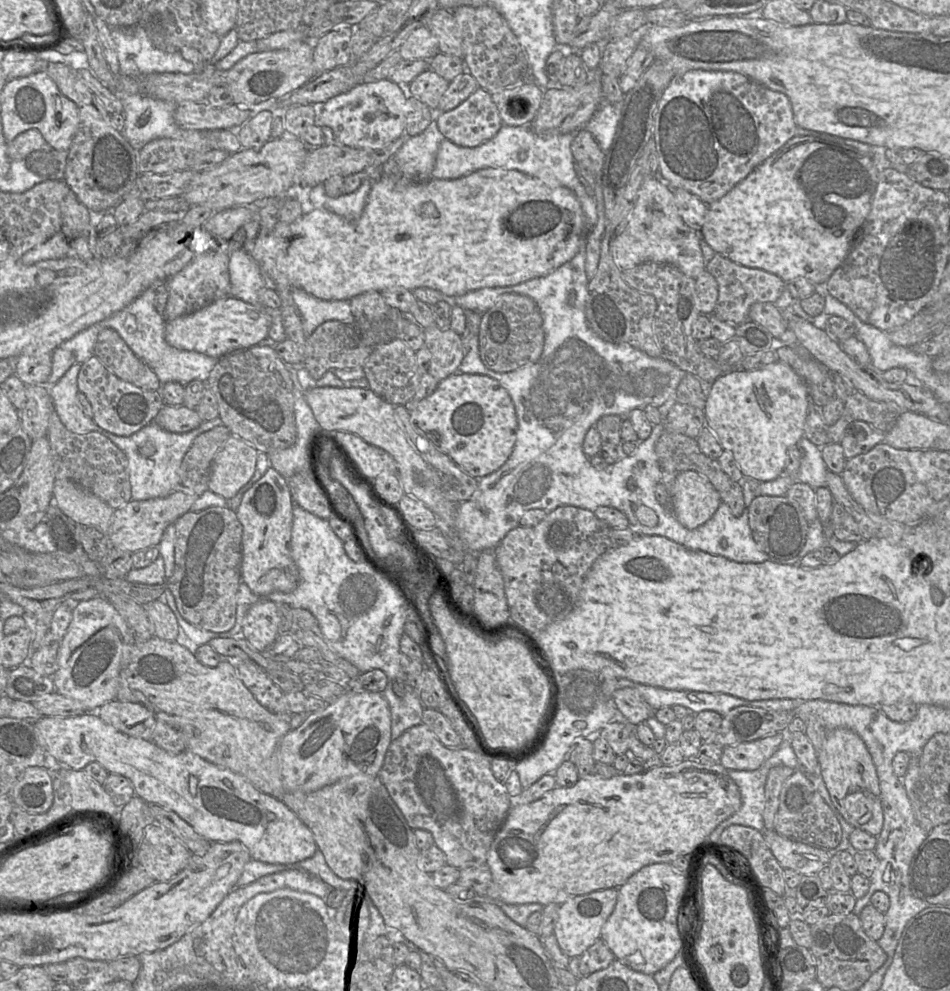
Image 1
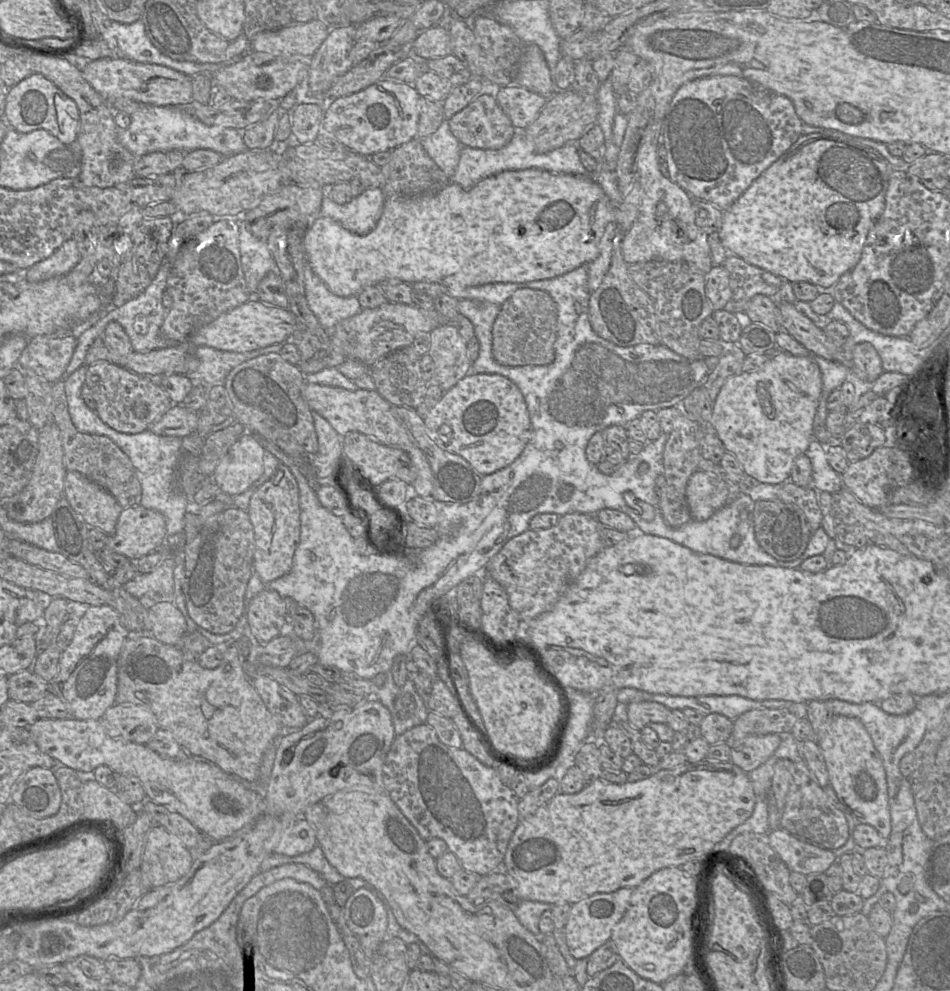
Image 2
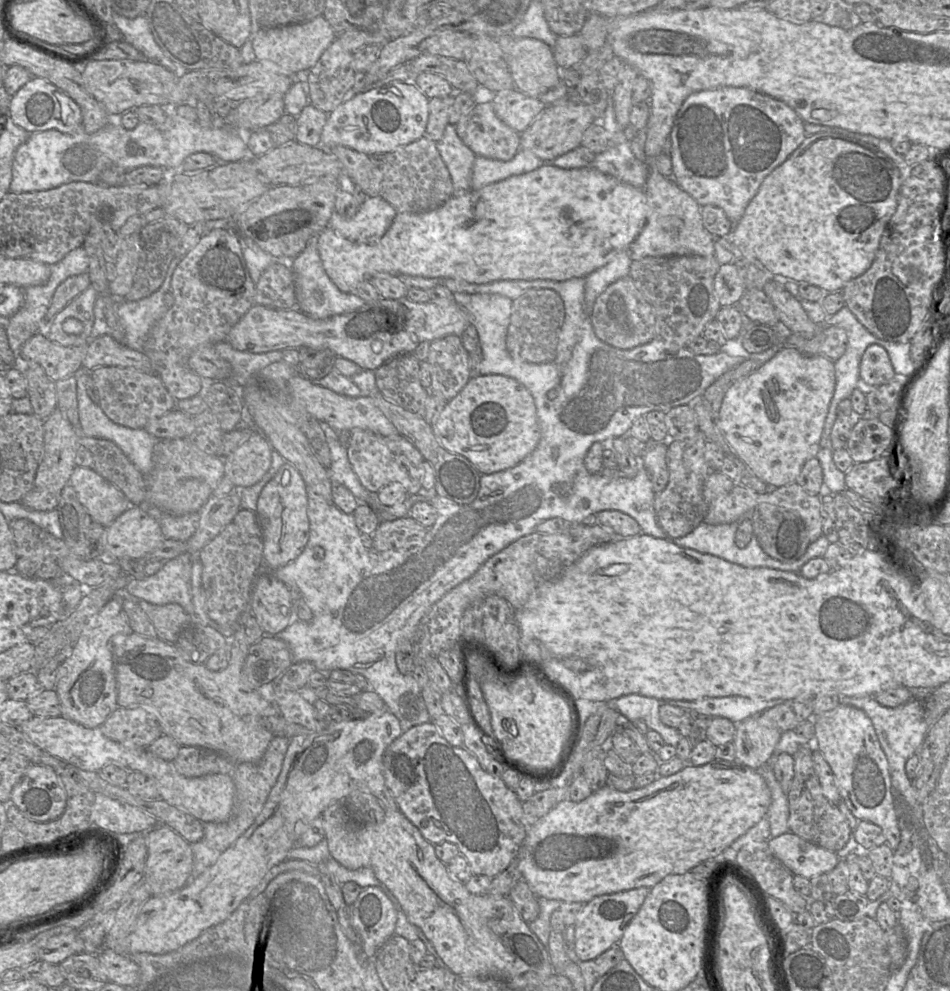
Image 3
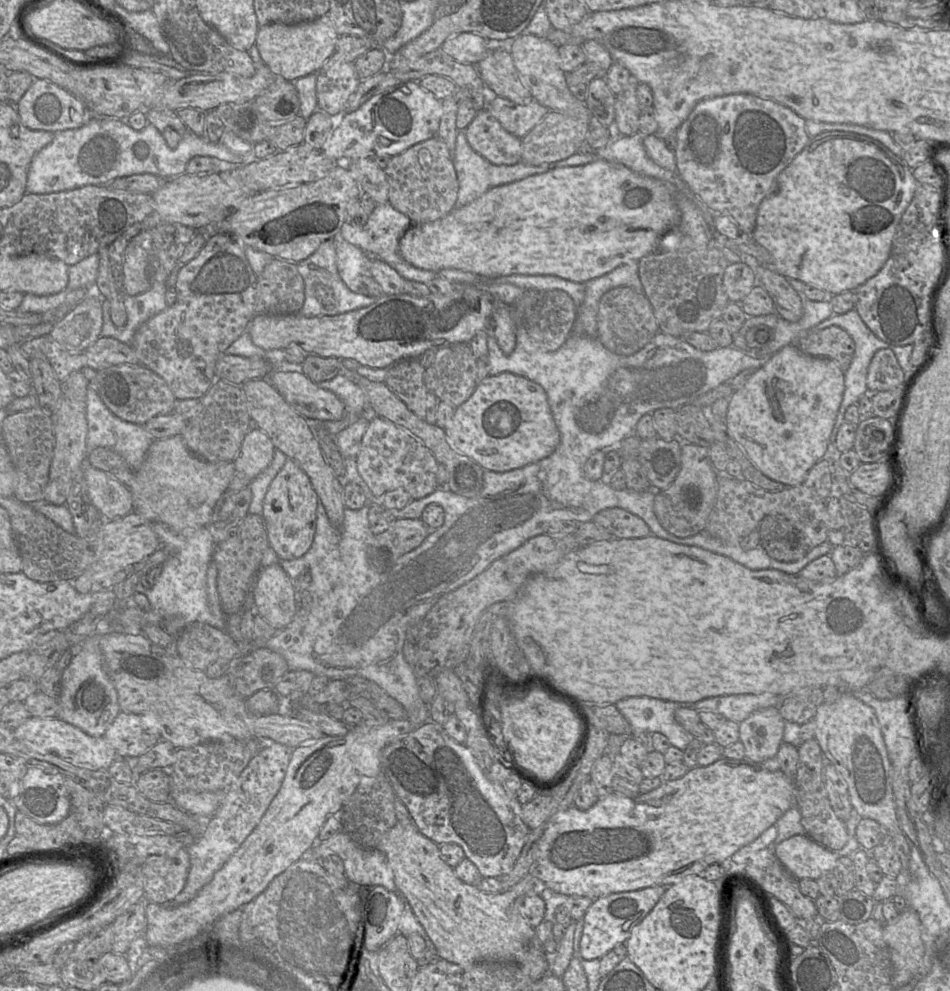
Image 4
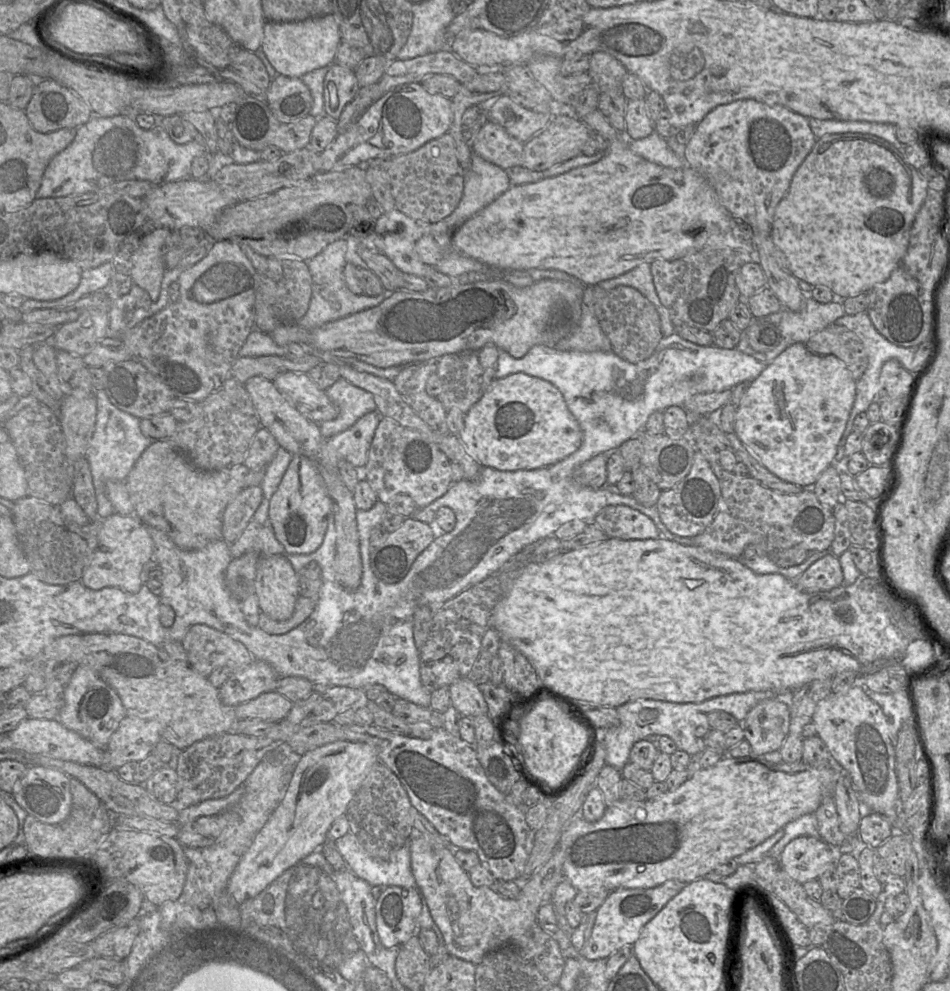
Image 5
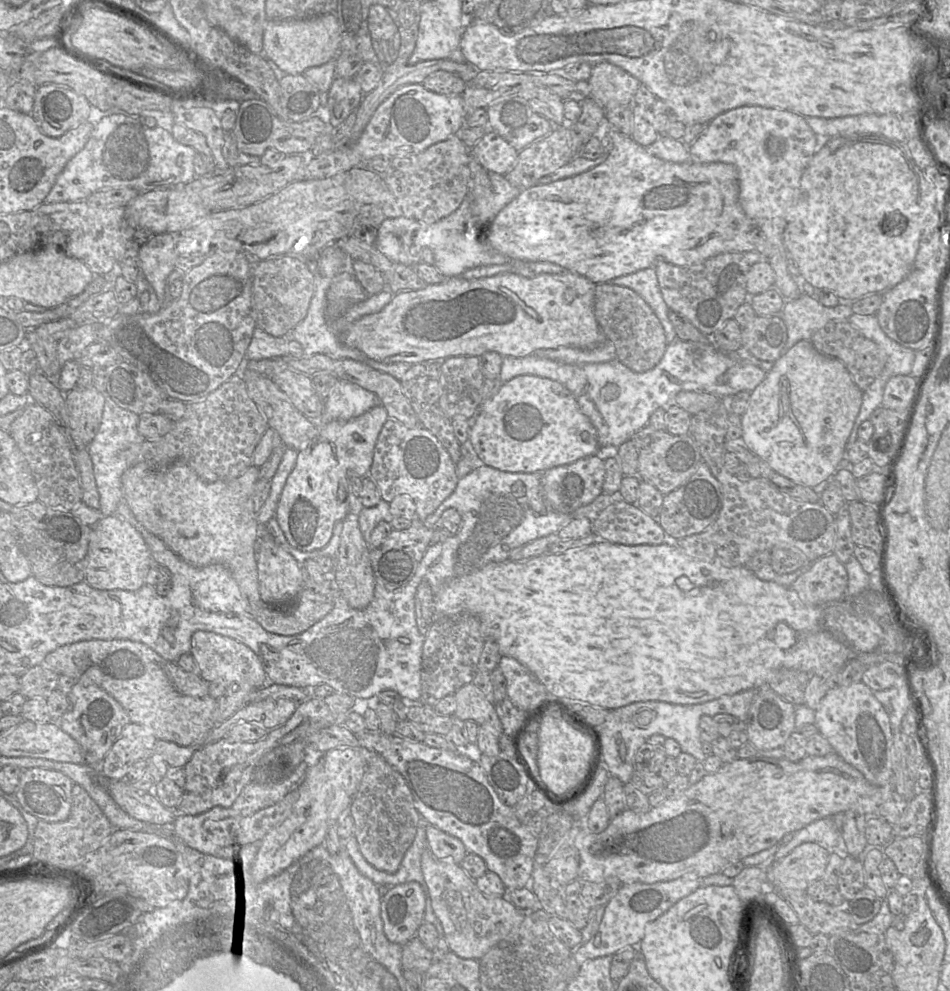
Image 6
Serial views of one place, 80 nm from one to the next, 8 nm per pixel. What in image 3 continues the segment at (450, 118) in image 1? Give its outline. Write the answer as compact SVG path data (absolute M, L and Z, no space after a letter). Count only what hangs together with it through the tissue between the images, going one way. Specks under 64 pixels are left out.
M491 102L476 103L455 129L476 156L509 161L521 148L520 134L497 116Z

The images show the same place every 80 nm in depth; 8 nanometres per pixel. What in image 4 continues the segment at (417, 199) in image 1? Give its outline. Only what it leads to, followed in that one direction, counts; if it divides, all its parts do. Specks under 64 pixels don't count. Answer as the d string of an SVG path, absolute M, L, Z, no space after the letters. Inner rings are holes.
M599 159L595 162L570 167L552 168L547 172L532 175L509 184L491 187L483 195L469 204L455 208L445 217L427 223L413 223L399 241L399 251L402 258L411 265L434 272L442 269L458 269L471 272L485 278L496 278L509 275L551 275L578 283L603 276L618 266L639 261L642 257L658 251L659 240L664 233L676 227L680 222L680 212L676 205L675 190L668 184L641 174L628 167L607 160ZM339 234L333 239L336 241L336 260L339 276L352 292L357 293L360 277L369 273L369 263L373 257L342 239Z

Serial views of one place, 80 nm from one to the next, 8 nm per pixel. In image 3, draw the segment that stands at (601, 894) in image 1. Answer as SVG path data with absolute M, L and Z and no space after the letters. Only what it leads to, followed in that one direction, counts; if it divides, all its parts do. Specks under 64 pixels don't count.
M642 887L605 894L583 904L574 923L574 950L580 961L595 960L613 944L619 942L625 927L643 904L649 889Z

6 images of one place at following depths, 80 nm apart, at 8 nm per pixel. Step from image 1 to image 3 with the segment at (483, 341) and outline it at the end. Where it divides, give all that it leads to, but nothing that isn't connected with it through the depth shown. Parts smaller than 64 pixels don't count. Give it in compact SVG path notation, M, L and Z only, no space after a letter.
M528 289L513 300L506 334L506 349L514 360L551 363L557 356L559 334L565 319L564 303L551 289Z

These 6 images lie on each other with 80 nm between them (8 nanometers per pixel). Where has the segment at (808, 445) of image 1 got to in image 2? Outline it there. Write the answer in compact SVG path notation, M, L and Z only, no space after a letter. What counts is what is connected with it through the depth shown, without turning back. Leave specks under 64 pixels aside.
M814 438L805 454L812 463L812 487L818 492L839 493L844 484L841 475L830 466L826 458L826 447Z

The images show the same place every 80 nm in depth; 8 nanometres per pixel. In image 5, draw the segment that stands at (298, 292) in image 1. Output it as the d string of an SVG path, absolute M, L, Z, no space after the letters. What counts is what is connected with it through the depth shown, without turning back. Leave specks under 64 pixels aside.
M340 238L327 245L320 253L307 261L312 278L312 294L306 314L298 321L298 325L313 330L329 322L347 317L357 312L378 306L393 292L383 292L378 296L356 295L352 293L344 280L344 266L348 262L349 241Z

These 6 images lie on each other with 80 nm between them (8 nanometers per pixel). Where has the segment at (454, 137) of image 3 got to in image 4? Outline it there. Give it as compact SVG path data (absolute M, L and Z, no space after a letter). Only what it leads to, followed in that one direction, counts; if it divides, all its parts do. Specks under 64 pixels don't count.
M460 130L457 132L452 157L459 183L455 208L461 208L492 187L489 181L490 163L470 147L465 132Z

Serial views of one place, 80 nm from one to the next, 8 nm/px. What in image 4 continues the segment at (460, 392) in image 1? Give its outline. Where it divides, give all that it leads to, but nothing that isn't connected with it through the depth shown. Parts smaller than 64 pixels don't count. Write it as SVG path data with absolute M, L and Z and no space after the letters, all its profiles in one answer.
M509 372L488 376L479 382L471 397L455 409L451 423L444 431L452 448L474 460L484 470L494 472L507 472L539 462L550 456L560 443L560 433L544 388Z

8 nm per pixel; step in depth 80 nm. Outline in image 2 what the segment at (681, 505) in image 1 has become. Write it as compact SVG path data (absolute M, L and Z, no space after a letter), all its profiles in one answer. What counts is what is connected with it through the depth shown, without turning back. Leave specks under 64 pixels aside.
M697 470L687 483L686 501L692 520L706 521L729 501L728 484L713 473Z

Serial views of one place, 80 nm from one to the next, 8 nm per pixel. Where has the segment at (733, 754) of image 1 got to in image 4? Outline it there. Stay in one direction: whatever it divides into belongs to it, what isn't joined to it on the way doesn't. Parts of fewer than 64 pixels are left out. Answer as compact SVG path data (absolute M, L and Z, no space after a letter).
M777 706L759 709L751 713L745 720L739 723L739 741L745 748L745 758L756 763L776 756L783 742L783 731L786 721L781 716Z

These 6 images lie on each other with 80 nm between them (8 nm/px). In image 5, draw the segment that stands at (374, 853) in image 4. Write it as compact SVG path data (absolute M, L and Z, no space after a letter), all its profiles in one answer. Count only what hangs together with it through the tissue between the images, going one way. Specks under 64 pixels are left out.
M351 832L335 840L334 843L347 868L371 886L416 887L411 869L410 837L388 861L371 857L356 835Z

